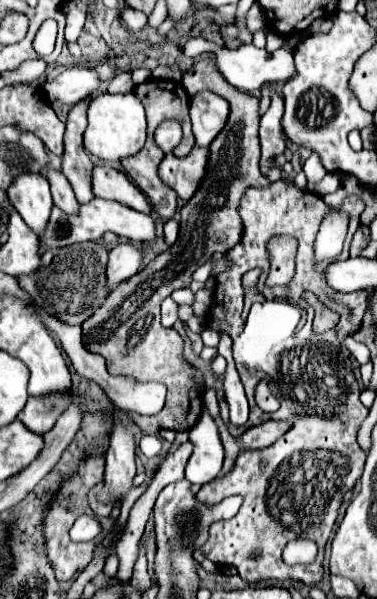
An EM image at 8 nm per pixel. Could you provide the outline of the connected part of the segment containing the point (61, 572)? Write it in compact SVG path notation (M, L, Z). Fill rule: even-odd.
M89 455L77 469L77 473L73 477L69 477L65 483L61 483L61 489L57 493L57 497L53 499L53 503L49 505L47 509L47 515L45 515L45 541L47 541L47 557L49 557L49 563L57 575L57 581L71 581L75 577L77 571L81 571L83 567L87 567L87 563L91 561L93 557L93 549L99 541L103 541L111 531L113 531L113 525L115 521L111 521L109 517L101 517L99 523L101 527L107 527L107 531L103 531L95 541L89 541L89 543L73 543L69 539L69 529L73 525L73 521L79 517L79 515L93 515L89 505L87 505L87 493L89 489L103 481L103 467L105 467L105 459L101 455Z

